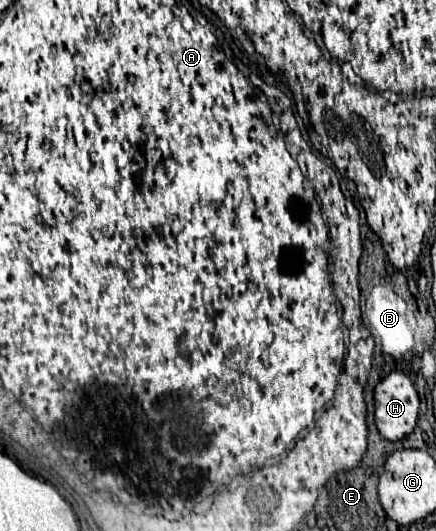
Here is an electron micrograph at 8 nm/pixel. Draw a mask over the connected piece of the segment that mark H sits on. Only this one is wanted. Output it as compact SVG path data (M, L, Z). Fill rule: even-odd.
M402 371L388 373L374 387L374 423L388 441L400 441L414 431L418 407L418 393Z

